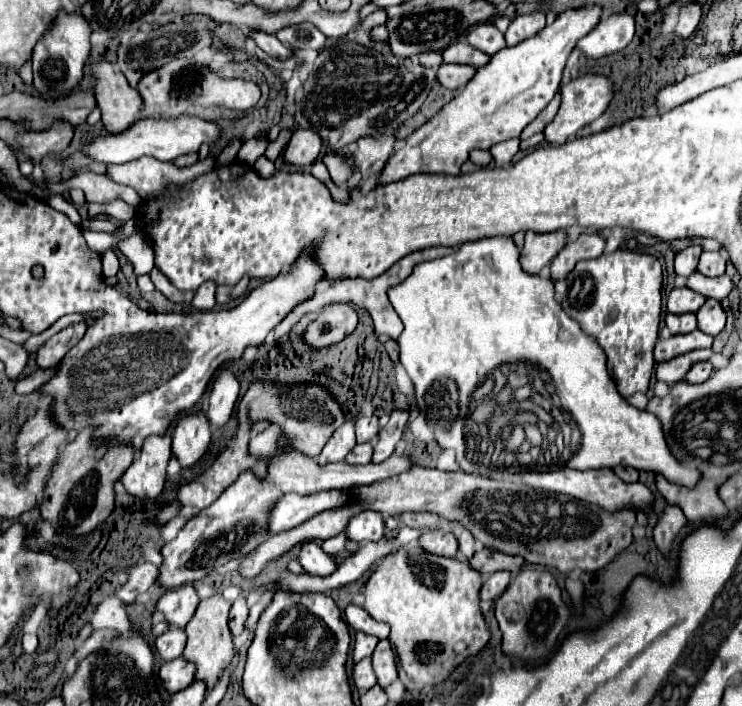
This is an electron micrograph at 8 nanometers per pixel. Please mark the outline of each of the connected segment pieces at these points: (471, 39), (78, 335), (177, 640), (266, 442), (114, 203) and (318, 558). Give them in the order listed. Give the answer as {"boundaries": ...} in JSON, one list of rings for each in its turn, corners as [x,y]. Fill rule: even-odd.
{"boundaries":[[[[481,24],[481,26],[475,26],[469,36],[467,36],[467,42],[471,46],[475,46],[477,50],[485,52],[485,54],[495,54],[497,50],[505,48],[505,38],[503,34],[493,26],[493,24]]],[[[77,322],[77,324],[71,324],[71,326],[63,328],[61,332],[57,332],[49,342],[45,342],[39,348],[37,364],[41,368],[51,368],[51,366],[59,364],[63,360],[63,356],[83,338],[85,332],[87,332],[85,322]]],[[[169,628],[167,632],[163,632],[161,636],[155,638],[155,652],[163,658],[163,660],[173,660],[181,656],[181,650],[185,648],[185,632],[183,630],[173,630]]],[[[267,426],[257,436],[251,438],[249,450],[251,450],[251,454],[257,454],[257,456],[269,456],[269,454],[277,452],[277,442],[279,442],[277,426]]],[[[123,198],[105,202],[105,204],[89,204],[89,216],[95,216],[95,214],[113,216],[119,222],[125,222],[125,220],[129,220],[129,218],[135,216],[133,214],[133,208],[127,202],[123,202]]],[[[313,542],[303,544],[299,554],[299,564],[305,568],[309,576],[321,576],[321,578],[331,576],[337,570],[337,560],[331,554],[323,552],[319,544]]]]}

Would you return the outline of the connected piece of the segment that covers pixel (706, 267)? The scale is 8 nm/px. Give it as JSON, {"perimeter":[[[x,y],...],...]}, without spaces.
{"perimeter":[[[703,252],[697,270],[705,276],[721,276],[725,272],[725,258],[719,252]]]}

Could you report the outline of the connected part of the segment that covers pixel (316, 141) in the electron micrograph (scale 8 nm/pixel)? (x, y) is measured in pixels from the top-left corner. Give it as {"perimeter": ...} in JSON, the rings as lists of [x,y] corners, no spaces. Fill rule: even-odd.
{"perimeter":[[[295,130],[295,134],[291,136],[285,152],[283,152],[283,160],[285,164],[291,166],[309,166],[317,160],[319,152],[321,152],[321,138],[317,138],[317,134],[309,132],[309,130]]]}

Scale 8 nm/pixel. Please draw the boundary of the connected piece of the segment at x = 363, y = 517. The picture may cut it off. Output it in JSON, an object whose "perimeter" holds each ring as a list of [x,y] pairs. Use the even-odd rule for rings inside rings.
{"perimeter":[[[363,510],[361,514],[353,516],[347,524],[347,536],[355,542],[377,542],[385,534],[383,516],[375,510]]]}

